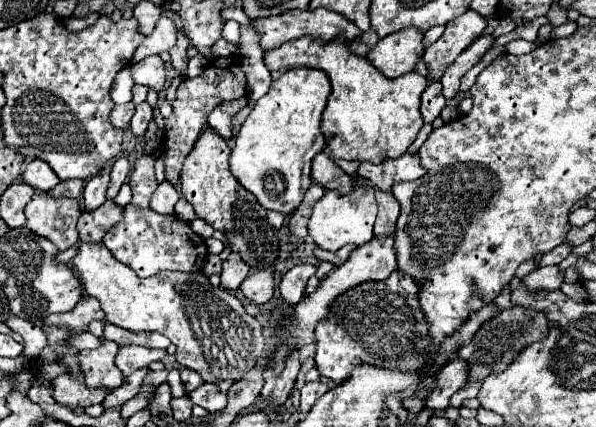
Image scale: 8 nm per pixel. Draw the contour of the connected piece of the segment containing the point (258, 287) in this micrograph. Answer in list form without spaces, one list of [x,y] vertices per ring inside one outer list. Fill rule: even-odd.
[[[264,268],[262,272],[250,274],[242,286],[240,292],[254,304],[264,304],[274,294],[274,268]]]

